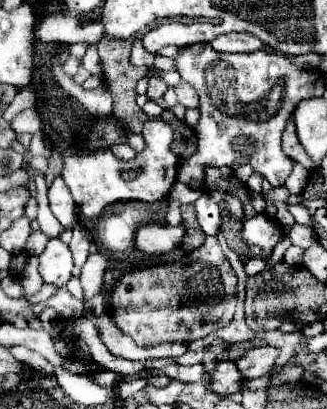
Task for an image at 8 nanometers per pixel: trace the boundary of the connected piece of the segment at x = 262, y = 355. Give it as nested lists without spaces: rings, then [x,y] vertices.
[[[257,346],[247,350],[239,360],[237,360],[237,368],[241,372],[243,378],[259,378],[263,374],[269,374],[271,368],[275,366],[275,358],[277,358],[277,350],[271,346]]]

